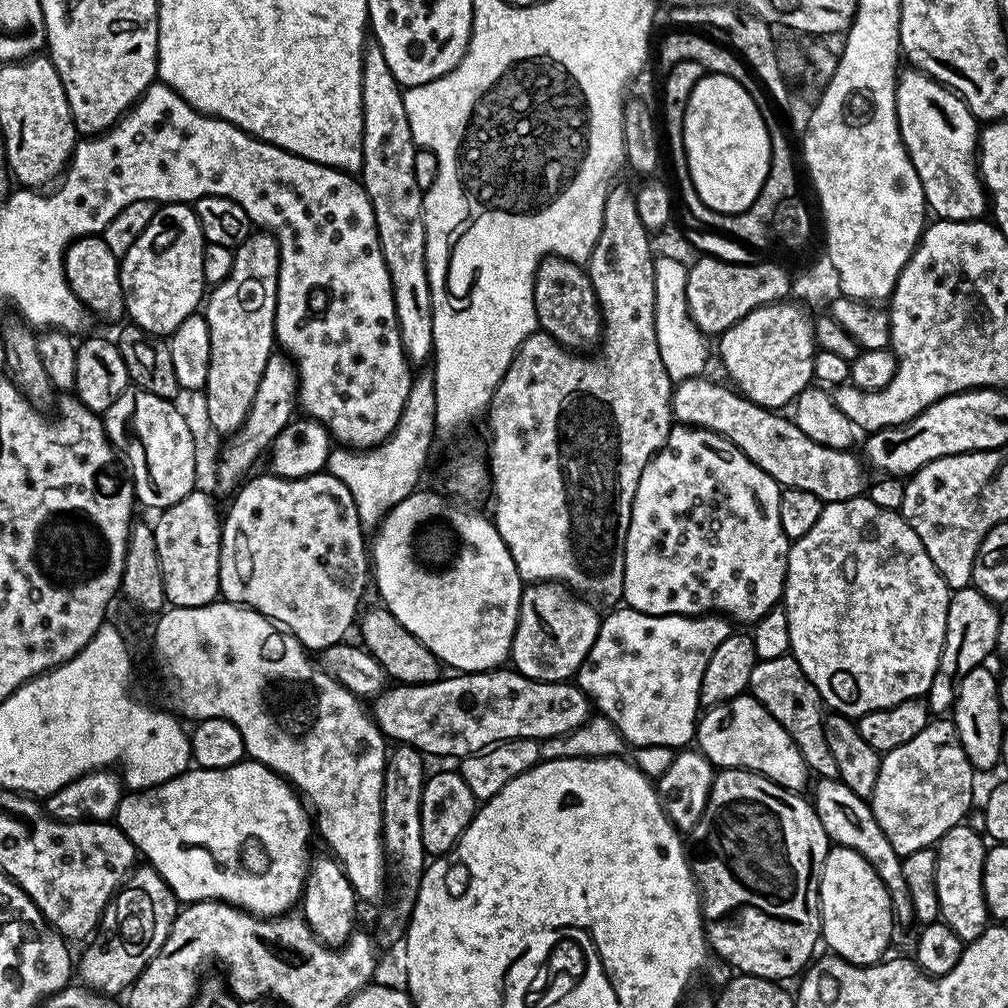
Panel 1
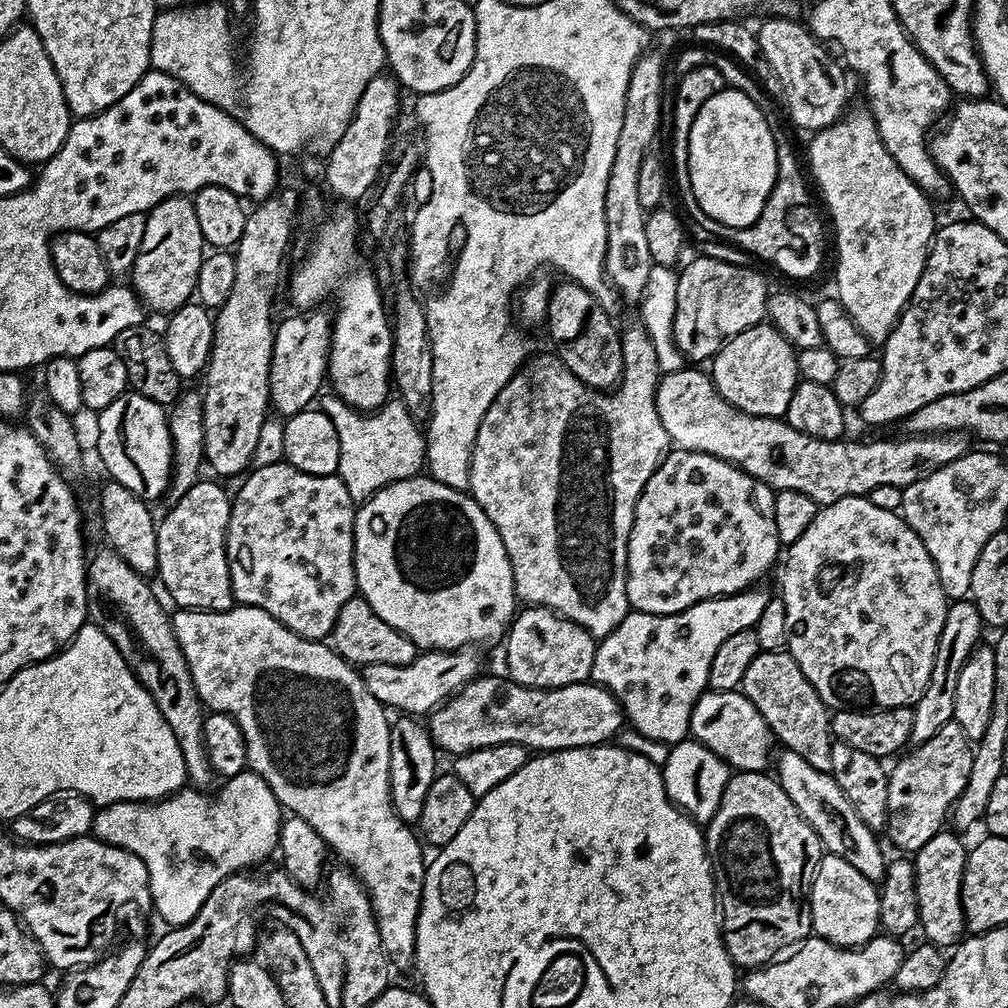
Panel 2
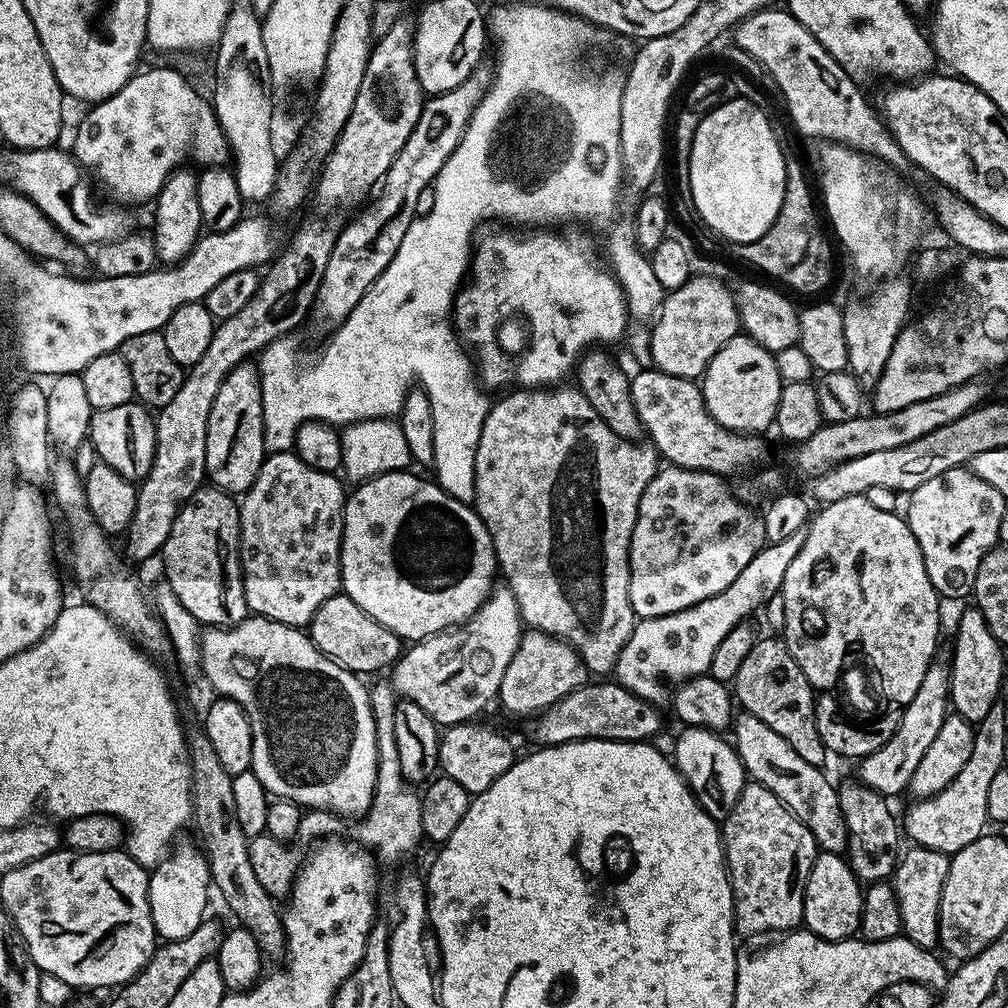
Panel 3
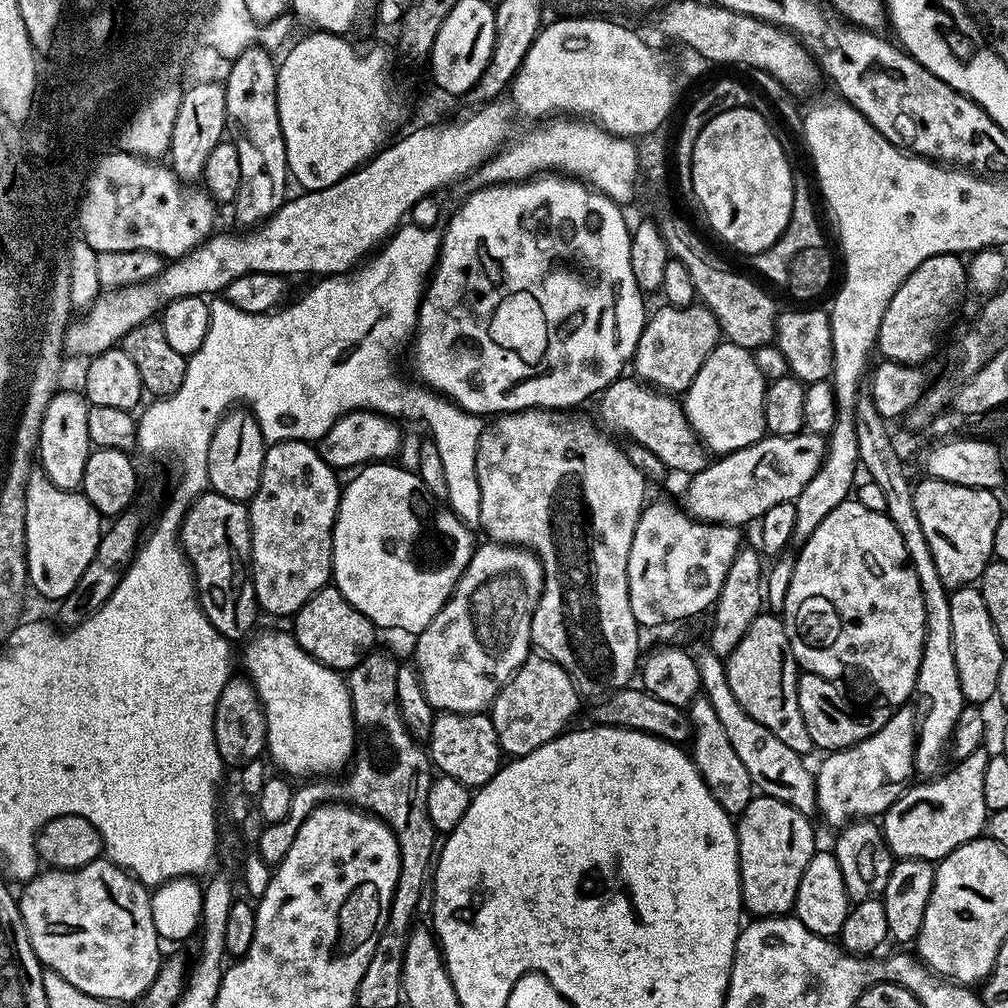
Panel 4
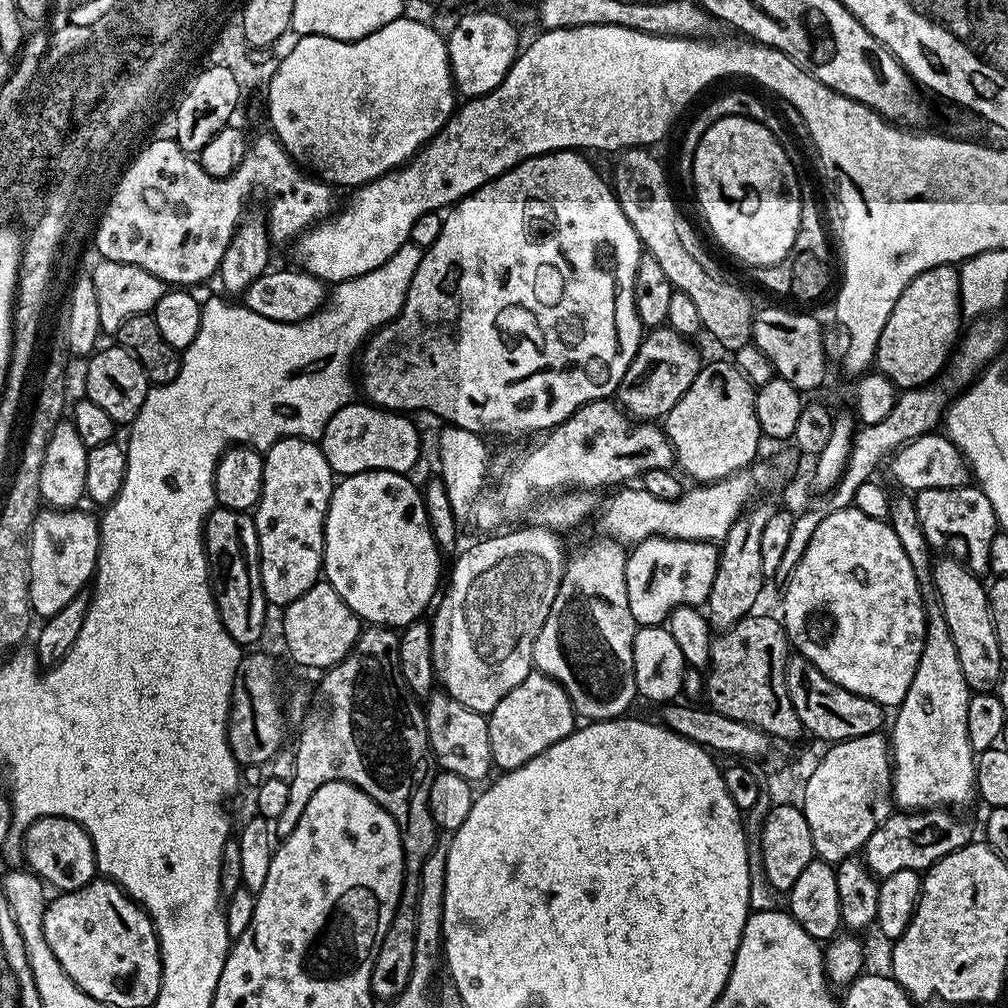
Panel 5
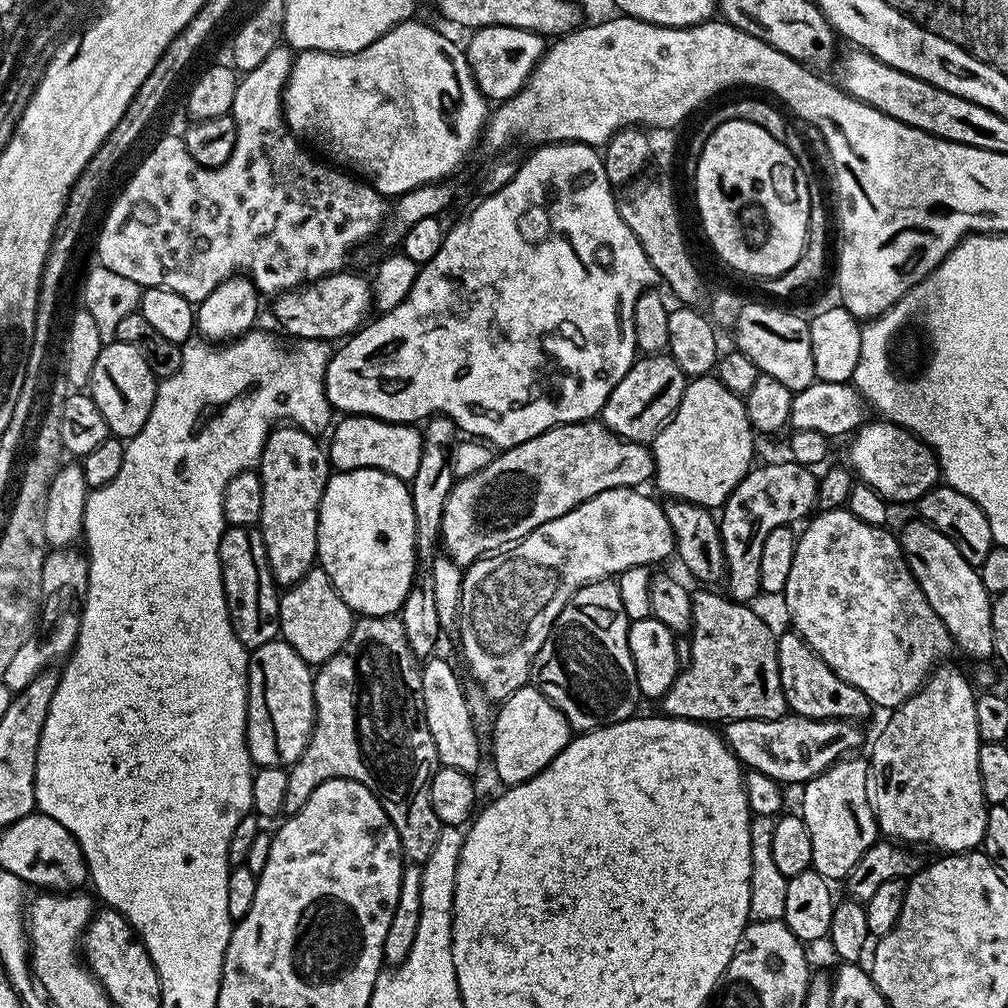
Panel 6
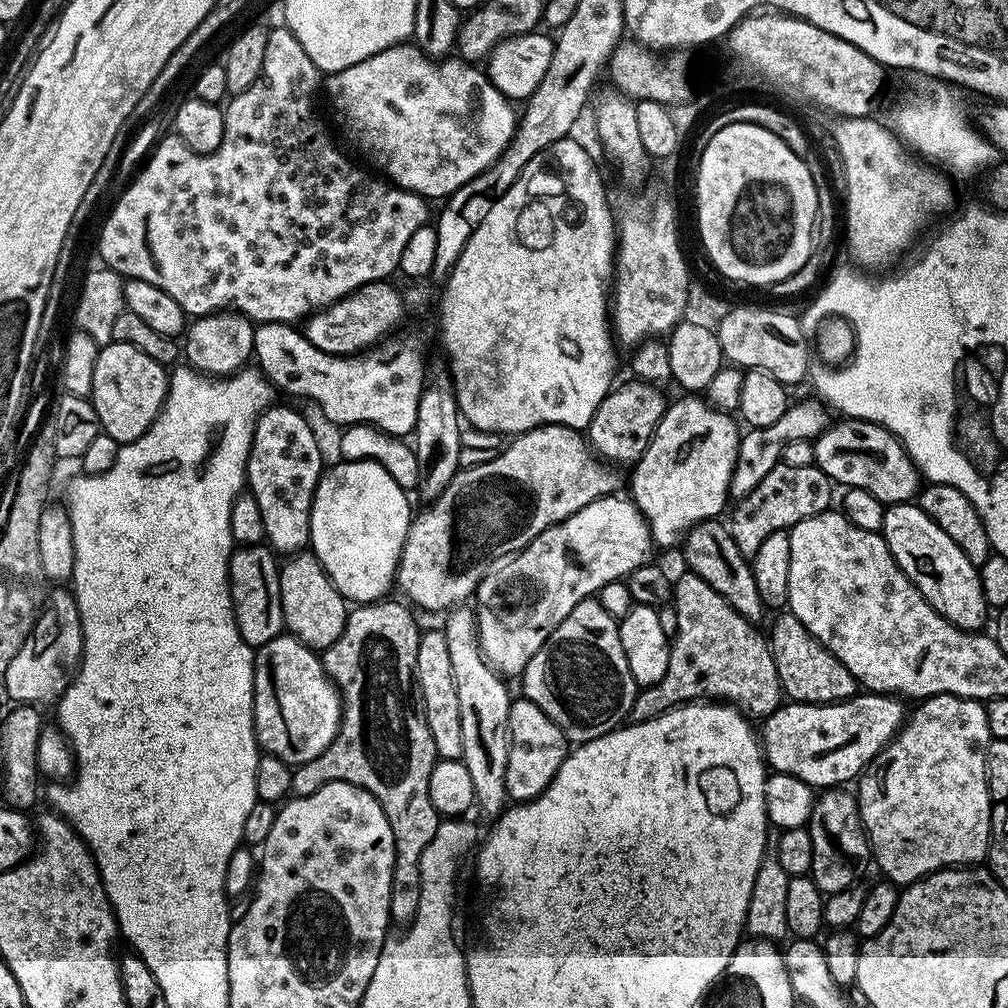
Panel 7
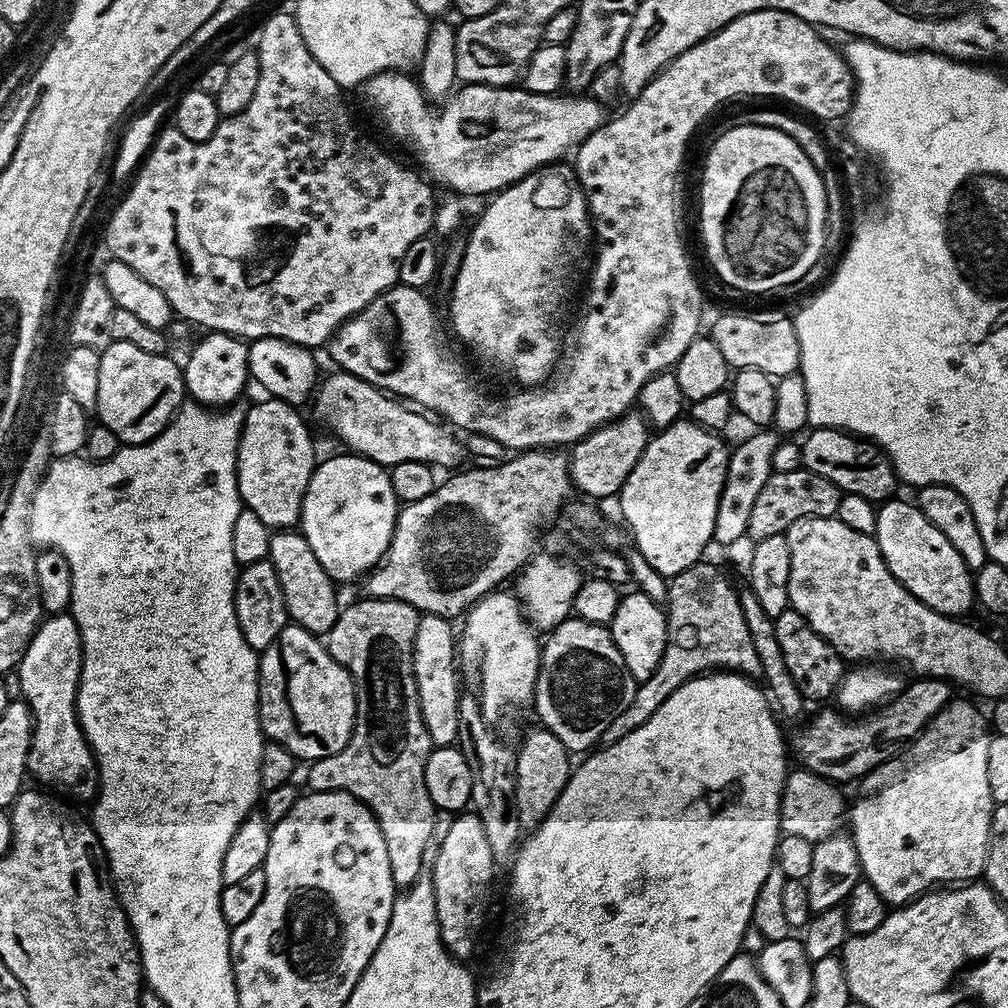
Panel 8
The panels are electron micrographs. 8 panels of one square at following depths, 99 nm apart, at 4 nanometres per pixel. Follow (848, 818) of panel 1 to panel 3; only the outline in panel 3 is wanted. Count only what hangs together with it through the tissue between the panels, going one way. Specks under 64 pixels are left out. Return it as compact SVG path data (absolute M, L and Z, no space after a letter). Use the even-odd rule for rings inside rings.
M739 711L733 717L732 744L740 756L745 773L755 782L766 786L787 806L811 832L821 851L843 853L848 845L848 831L842 818L839 791L828 782L821 767L805 762L794 753L780 734L749 712Z

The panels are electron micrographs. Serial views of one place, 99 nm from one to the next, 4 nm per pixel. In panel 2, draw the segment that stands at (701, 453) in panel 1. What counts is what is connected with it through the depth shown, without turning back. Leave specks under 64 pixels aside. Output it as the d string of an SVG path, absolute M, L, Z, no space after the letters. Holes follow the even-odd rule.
M685 448L669 451L646 482L634 510L628 539L629 605L638 612L669 616L703 600L751 589L782 552L778 526L774 526L775 497L769 484L755 480L722 458Z

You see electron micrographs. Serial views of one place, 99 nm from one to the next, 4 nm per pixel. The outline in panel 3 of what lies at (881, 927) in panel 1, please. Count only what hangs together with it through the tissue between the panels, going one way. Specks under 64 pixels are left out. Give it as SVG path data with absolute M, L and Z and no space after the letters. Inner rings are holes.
M821 851L806 882L803 927L824 940L847 940L859 929L864 893L843 855Z

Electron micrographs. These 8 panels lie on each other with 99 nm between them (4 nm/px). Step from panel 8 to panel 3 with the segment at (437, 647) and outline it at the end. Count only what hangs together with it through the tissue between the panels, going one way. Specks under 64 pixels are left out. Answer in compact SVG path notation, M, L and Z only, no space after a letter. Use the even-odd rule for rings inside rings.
M465 722L463 724L449 724L443 729L440 737L439 771L443 775L454 778L458 786L462 786L470 794L486 790L510 766L516 763L518 752L512 749L512 744L496 728L481 722Z

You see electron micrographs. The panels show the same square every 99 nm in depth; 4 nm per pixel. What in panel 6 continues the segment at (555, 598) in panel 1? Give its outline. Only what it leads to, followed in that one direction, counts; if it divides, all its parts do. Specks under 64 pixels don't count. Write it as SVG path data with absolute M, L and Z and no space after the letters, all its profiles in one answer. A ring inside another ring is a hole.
M525 686L514 690L514 694L506 697L495 709L494 727L490 733L492 764L496 767L496 776L501 780L501 785L521 784L534 778L534 774L541 772L567 746L573 735L574 729L569 726L568 719L564 717L562 710L558 710L558 706L554 706L554 702L550 702L550 698L546 698L546 694L539 692L535 686Z

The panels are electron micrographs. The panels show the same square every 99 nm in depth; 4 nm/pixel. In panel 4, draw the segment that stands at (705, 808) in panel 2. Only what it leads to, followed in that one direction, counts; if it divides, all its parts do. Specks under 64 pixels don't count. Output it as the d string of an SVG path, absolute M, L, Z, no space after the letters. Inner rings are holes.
M697 698L692 701L690 719L694 733L690 740L690 745L692 744L690 755L696 763L696 769L702 774L710 794L714 794L718 806L722 806L722 810L726 810L729 816L739 817L754 795L754 785L750 774L747 773L746 767L735 753L734 746L726 738L726 731L723 730L715 709L707 698Z

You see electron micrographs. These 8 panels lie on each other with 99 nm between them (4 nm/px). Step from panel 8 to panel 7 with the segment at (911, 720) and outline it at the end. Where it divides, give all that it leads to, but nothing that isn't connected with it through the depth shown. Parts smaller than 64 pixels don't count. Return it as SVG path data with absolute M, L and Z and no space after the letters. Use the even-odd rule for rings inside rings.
M867 690L861 691L859 694L852 697L851 700L839 700L833 704L798 704L795 702L781 703L779 708L775 708L769 716L763 717L762 723L758 728L758 739L761 748L764 749L764 759L767 767L772 772L785 772L794 778L798 778L802 782L806 782L813 790L827 790L829 788L839 788L841 786L848 786L848 783L855 781L857 777L863 773L867 768L868 763L881 752L888 743L895 738L897 732L904 727L906 719L906 707L904 708L905 701L899 696L885 696L882 692L869 692Z

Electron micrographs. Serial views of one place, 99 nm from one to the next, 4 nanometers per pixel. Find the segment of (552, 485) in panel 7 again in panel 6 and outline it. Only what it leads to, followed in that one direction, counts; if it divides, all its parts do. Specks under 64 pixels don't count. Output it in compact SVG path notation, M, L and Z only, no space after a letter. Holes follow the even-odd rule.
M599 419L579 420L576 424L560 424L557 428L546 430L542 434L538 434L534 438L522 442L518 446L503 449L499 454L493 455L492 461L486 466L482 466L482 470L478 470L469 476L459 477L459 479L455 481L455 484L449 492L449 496L445 500L444 513L441 518L440 540L442 541L443 551L455 564L461 566L473 564L475 560L481 560L483 556L493 552L499 552L518 543L522 538L526 538L526 534L530 534L530 530L538 530L538 526L542 526L542 522L550 522L570 510L574 510L582 502L586 502L590 498L602 494L602 490L644 486L644 483L646 483L647 480L649 483L649 481L653 479L653 476L654 465L651 451L643 444L636 444L633 440L623 440L621 436L615 436Z

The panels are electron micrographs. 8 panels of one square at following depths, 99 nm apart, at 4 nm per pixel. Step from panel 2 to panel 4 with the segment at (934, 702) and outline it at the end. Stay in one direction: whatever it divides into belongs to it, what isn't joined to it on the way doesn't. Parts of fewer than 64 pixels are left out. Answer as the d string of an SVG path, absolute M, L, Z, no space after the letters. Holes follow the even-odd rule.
M900 706L878 730L862 742L839 752L829 752L816 768L816 807L832 830L861 818L879 817L913 783L916 767L918 712L912 706Z

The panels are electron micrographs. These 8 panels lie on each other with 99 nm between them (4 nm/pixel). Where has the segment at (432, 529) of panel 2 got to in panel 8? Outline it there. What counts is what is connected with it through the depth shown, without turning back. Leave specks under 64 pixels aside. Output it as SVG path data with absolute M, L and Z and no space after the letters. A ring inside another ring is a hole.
M344 455L348 456L332 456L329 460L321 459L312 469L312 477L304 495L299 522L306 542L310 542L310 550L314 550L314 555L317 556L318 562L322 562L326 574L330 574L336 582L356 579L359 581L367 577L368 573L383 560L392 541L398 511L394 485L385 465L376 464L364 456Z

